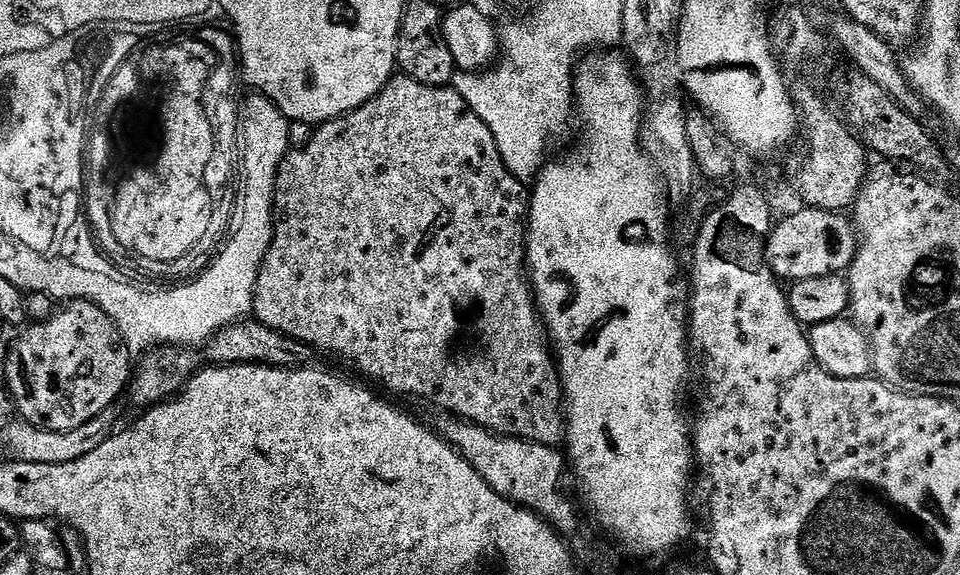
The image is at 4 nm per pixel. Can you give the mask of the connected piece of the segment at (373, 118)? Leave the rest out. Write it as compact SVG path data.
M400 74L375 99L347 116L319 125L315 132L316 137L313 138L310 148L305 152L293 151L285 159L277 177L278 191L274 197L274 204L278 209L278 219L274 224L272 245L264 259L263 267L260 268L260 277L256 279L255 319L259 323L265 324L270 330L281 332L284 336L297 340L299 344L307 344L309 349L316 351L317 348L320 352L329 352L332 356L341 356L342 359L349 360L362 375L369 376L370 379L377 380L380 384L385 384L390 391L397 392L400 396L417 396L420 400L429 400L430 403L445 408L443 410L445 413L477 424L482 428L488 428L492 432L497 432L499 436L516 436L519 440L531 440L534 444L559 445L559 440L561 443L566 436L566 393L562 387L557 361L550 351L549 337L540 319L533 285L526 275L526 221L530 216L528 206L530 192L525 181L516 184L516 175L502 162L502 154L498 154L494 134L490 134L486 122L482 122L482 118L478 118L478 114L474 114L474 110L470 110L470 106L457 94L455 87L435 88L429 84L420 84L411 76Z

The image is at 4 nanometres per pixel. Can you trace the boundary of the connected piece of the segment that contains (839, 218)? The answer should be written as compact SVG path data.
M804 206L801 209L801 212L786 217L781 224L779 221L771 229L771 235L767 238L766 259L768 265L772 267L772 273L776 275L777 281L790 280L789 282L797 282L806 279L818 279L822 276L840 274L851 269L858 247L858 229L855 223L849 217L847 220L847 215L838 212L827 212L824 208Z

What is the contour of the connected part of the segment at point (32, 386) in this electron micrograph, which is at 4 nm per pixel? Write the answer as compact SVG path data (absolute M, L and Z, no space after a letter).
M73 300L65 308L58 313L50 316L42 323L33 323L29 325L20 335L22 335L13 346L12 351L9 352L6 360L6 378L8 380L7 389L9 395L12 396L17 413L21 416L23 421L34 425L36 428L48 429L51 432L69 432L77 429L78 426L85 425L86 422L92 421L95 417L103 415L124 391L127 391L132 380L133 365L130 366L131 349L125 343L124 338L113 320L101 310L101 308L90 303L88 300Z

